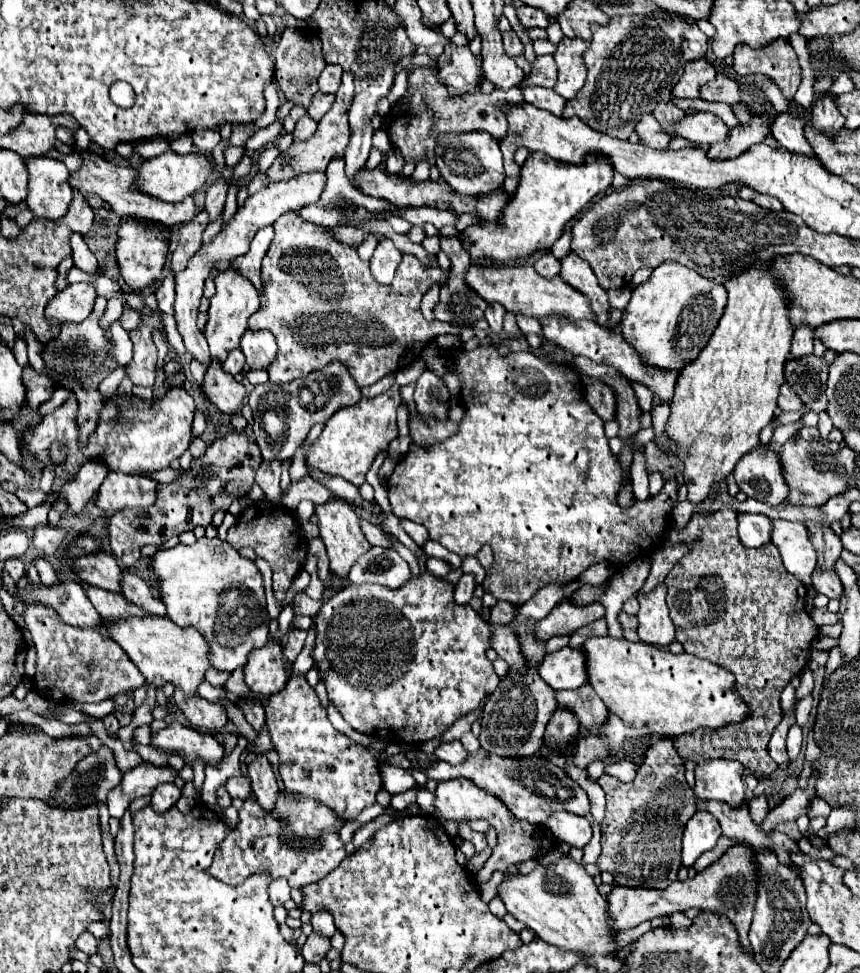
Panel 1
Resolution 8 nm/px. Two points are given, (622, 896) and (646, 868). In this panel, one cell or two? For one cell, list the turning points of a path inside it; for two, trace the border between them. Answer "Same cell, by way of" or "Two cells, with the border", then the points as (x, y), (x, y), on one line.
Two cells, with the border (615, 886), (635, 888), (643, 887), (648, 889), (664, 890), (666, 889), (666, 887), (669, 887), (672, 883), (675, 883), (677, 880)

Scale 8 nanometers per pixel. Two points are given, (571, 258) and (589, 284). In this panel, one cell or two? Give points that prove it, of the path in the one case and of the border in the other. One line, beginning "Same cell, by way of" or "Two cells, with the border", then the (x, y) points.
Same cell, by way of (572, 270), (589, 279)

